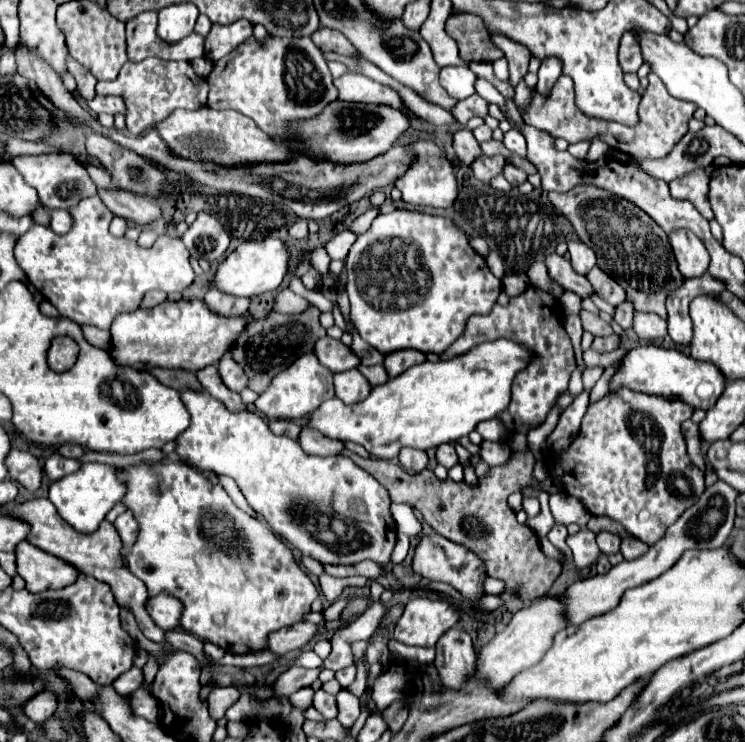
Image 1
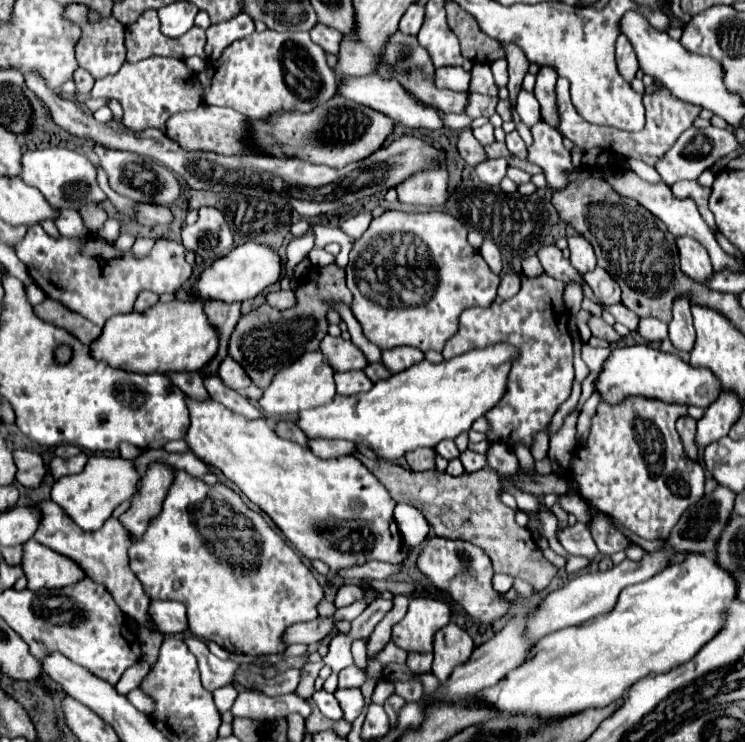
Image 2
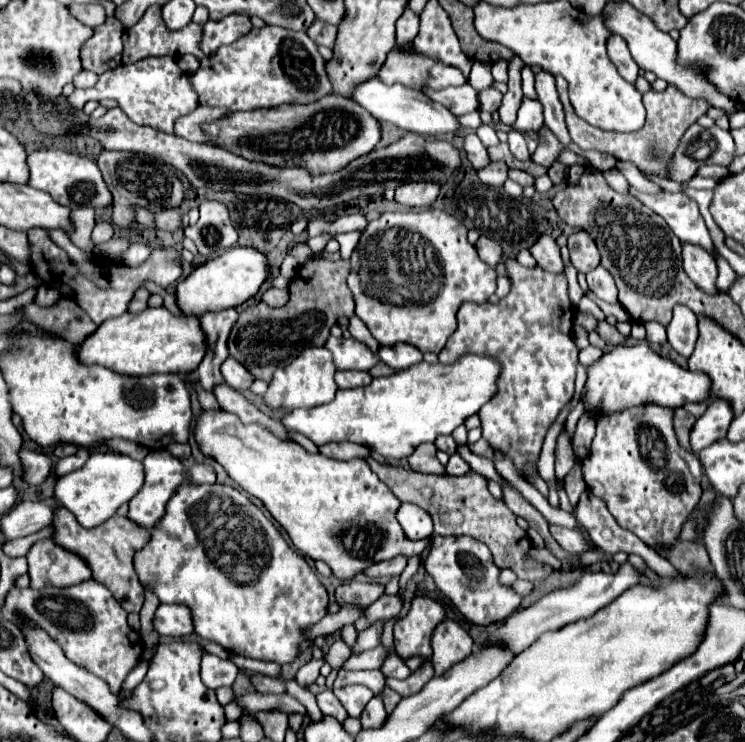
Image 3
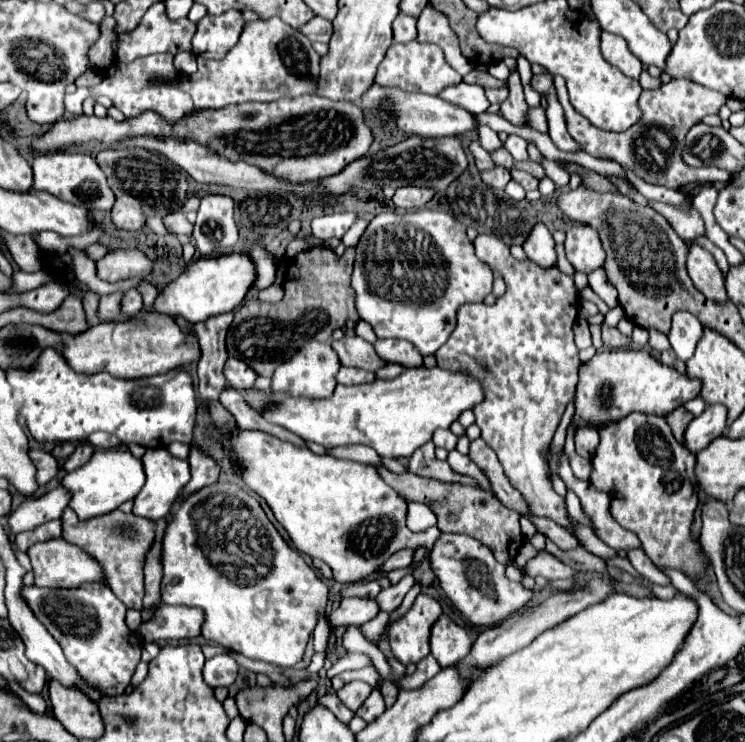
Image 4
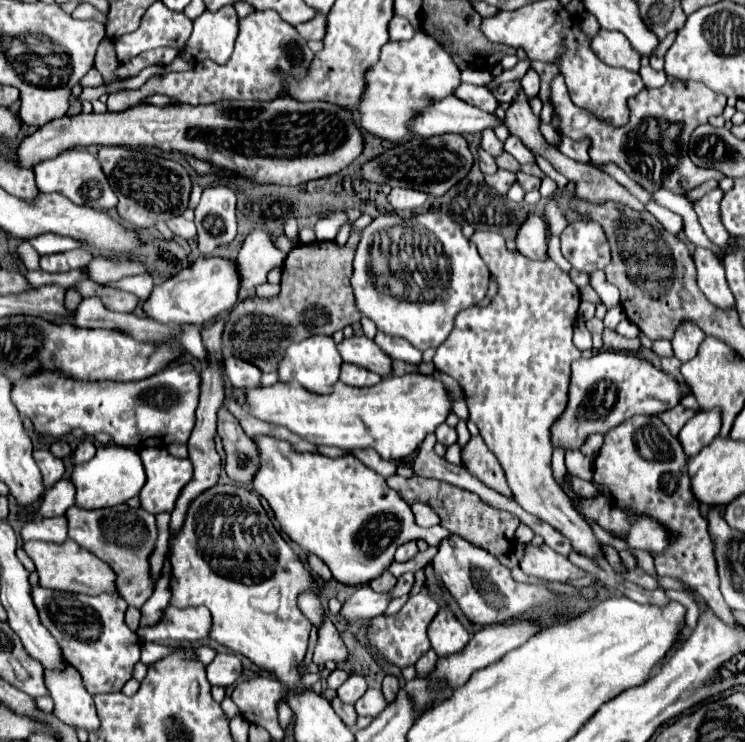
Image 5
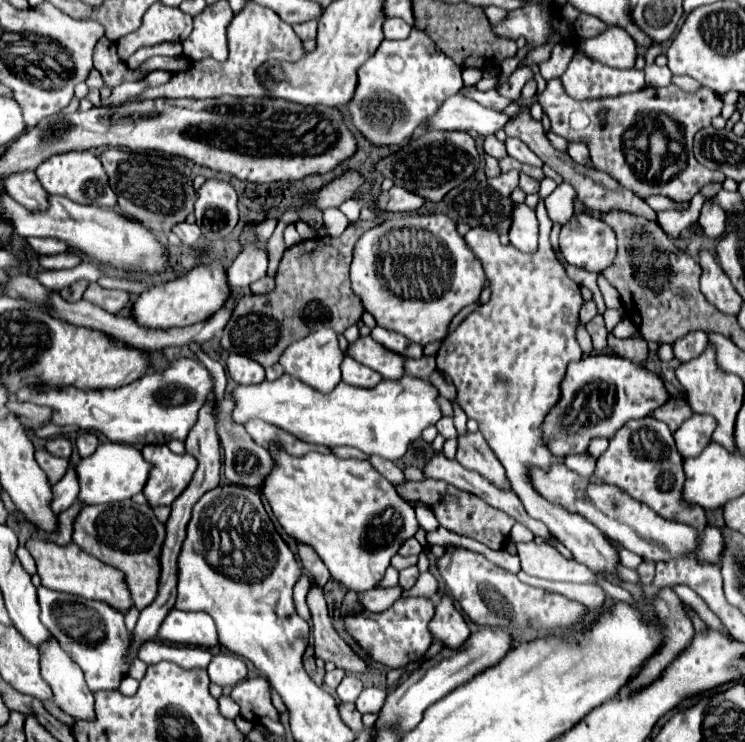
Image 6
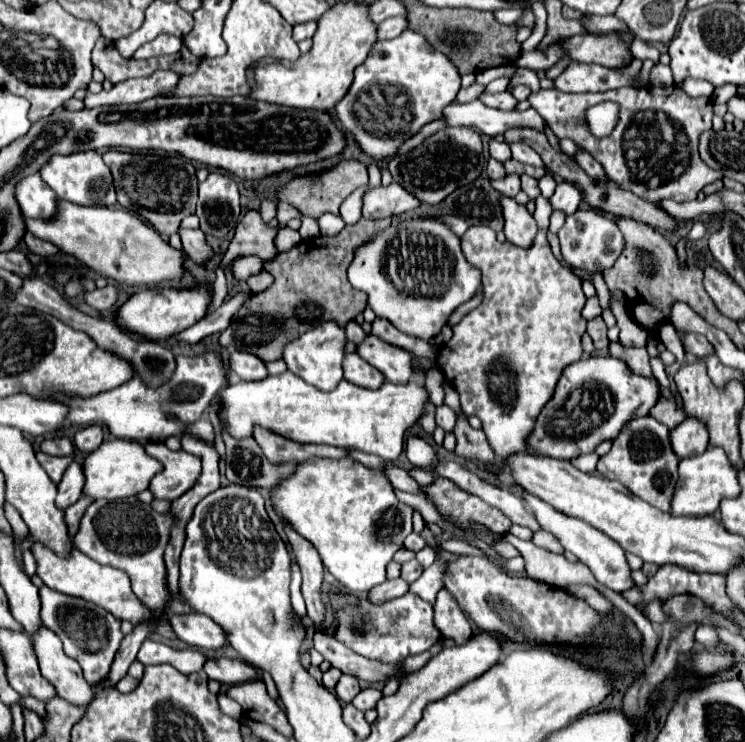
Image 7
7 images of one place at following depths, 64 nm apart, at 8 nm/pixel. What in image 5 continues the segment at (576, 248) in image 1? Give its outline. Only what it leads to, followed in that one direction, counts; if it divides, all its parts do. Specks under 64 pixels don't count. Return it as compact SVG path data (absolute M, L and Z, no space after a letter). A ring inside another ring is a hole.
M576 220L566 226L560 236L562 254L580 272L594 272L604 268L610 260L608 240L600 224L592 220Z

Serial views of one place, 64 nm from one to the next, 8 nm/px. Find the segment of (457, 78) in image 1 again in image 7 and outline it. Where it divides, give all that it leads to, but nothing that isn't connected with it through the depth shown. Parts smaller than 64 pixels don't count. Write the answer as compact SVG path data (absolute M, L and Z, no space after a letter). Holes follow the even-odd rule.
M408 30L408 32L404 32L404 36L398 36L396 40L378 40L376 44L374 44L374 48L372 48L372 52L368 54L368 58L366 58L366 62L362 62L358 68L356 68L356 72L354 72L354 84L352 84L352 88L348 90L348 96L344 96L344 100L340 100L340 104L336 104L336 110L334 110L334 118L340 122L340 126L344 128L344 132L348 132L348 134L354 134L356 136L356 140L358 140L358 144L360 144L360 148L370 156L370 158L374 158L374 160L382 160L382 158L388 158L388 156L394 156L396 154L396 150L402 146L402 142L406 140L406 138L410 138L410 136L414 136L424 124L428 124L428 122L432 122L432 120L438 120L440 118L440 112L442 112L442 108L444 108L444 104L448 104L448 102L452 102L454 98L456 98L456 94L458 94L458 90L460 90L460 74L458 74L458 68L442 54L442 52L438 52L438 50L434 50L430 44L428 44L428 40L422 36L422 34L418 34L418 32L412 32L412 30ZM388 86L392 86L394 90L392 92L400 92L400 94L406 94L406 98L408 98L408 102L406 102L406 106L408 106L408 110L410 110L410 122L406 122L406 114L400 114L402 110L406 112L406 106L390 106L390 92L386 94L384 90L378 90L376 92L376 88L388 88Z

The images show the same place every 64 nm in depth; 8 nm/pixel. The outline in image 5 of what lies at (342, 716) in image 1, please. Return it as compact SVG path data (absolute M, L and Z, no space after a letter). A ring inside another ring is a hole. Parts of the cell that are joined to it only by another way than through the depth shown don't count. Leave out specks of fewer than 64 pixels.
M352 676L338 688L338 698L346 704L356 704L366 690L368 690L366 680L362 676Z

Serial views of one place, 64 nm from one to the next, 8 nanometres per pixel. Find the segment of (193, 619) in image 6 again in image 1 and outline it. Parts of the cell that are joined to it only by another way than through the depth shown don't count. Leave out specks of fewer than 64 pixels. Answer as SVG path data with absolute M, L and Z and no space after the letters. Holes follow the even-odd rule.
M160 592L156 596L150 596L146 602L146 612L150 614L150 618L154 620L156 626L160 626L162 630L168 628L178 628L178 620L180 620L180 600L176 600L172 594L168 592Z

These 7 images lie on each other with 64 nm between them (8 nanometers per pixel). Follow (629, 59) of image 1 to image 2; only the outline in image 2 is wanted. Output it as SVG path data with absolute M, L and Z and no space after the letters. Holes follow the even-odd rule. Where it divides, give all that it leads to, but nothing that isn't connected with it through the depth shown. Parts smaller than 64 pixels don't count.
M624 34L616 42L616 62L618 62L618 70L624 76L624 80L626 82L634 80L640 64L638 64L638 58L636 58L636 52L634 52L630 40Z

